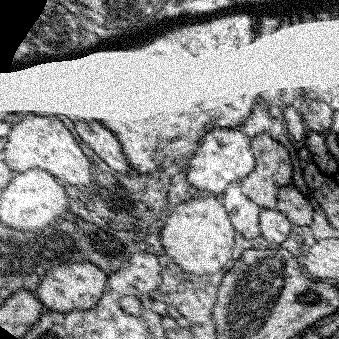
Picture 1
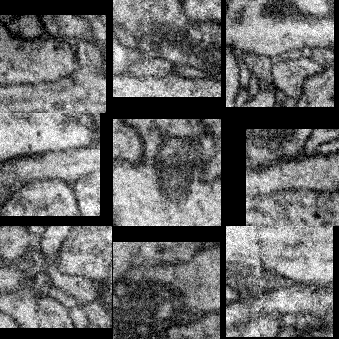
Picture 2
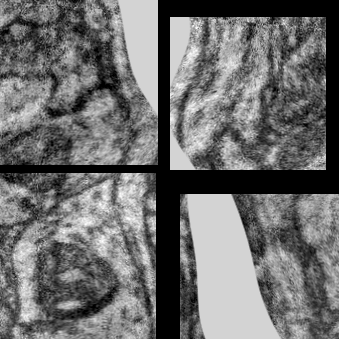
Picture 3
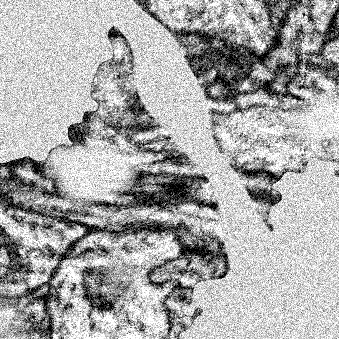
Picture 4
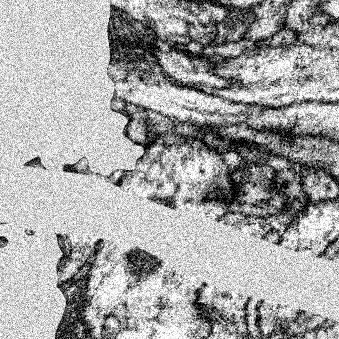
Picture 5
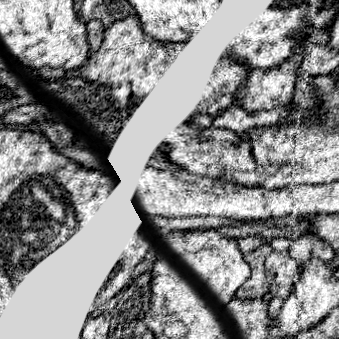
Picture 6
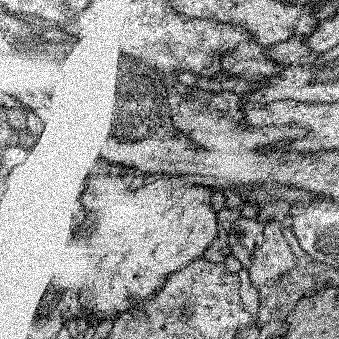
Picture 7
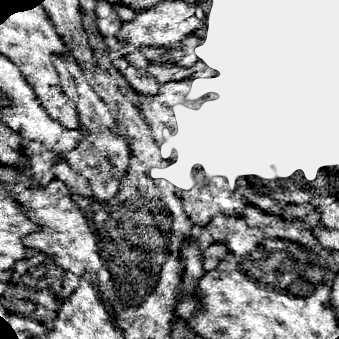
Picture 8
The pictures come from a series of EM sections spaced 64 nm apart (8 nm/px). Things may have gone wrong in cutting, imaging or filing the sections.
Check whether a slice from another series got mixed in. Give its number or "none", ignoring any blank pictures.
1

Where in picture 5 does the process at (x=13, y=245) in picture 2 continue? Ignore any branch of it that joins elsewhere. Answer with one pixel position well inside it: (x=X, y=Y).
(x=316, y=186)

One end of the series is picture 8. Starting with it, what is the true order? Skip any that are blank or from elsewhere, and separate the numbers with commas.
8, 7, 6, 5, 4, 3, 2

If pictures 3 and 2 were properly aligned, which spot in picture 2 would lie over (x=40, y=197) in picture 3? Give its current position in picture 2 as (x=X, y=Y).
(x=208, y=151)

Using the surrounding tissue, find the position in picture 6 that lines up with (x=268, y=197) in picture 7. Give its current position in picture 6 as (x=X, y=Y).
(x=297, y=225)

